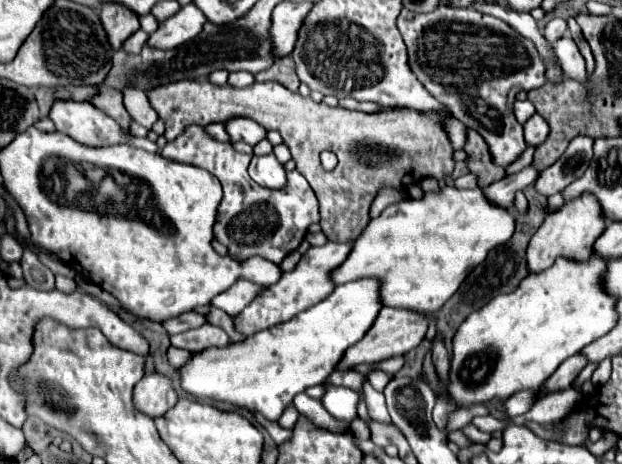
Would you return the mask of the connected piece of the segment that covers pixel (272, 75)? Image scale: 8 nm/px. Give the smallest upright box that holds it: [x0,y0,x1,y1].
[256,57,300,93]

